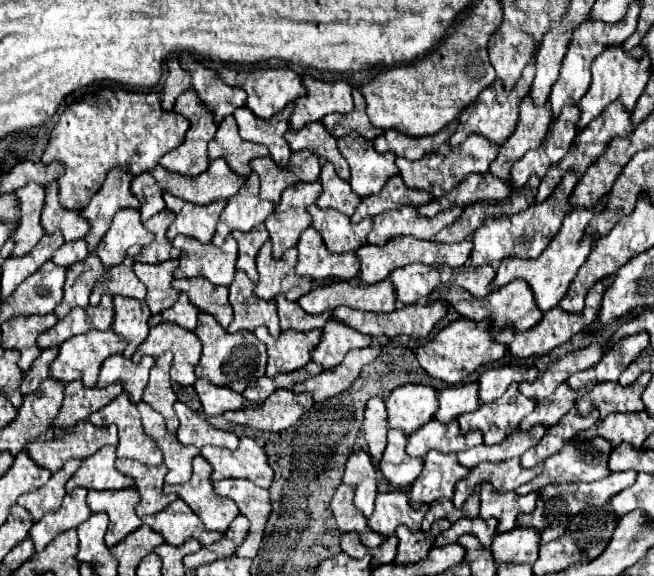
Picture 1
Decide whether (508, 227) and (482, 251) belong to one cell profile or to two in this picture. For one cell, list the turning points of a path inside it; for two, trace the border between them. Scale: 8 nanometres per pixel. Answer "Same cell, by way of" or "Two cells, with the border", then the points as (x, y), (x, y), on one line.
Same cell, by way of (494, 238)

